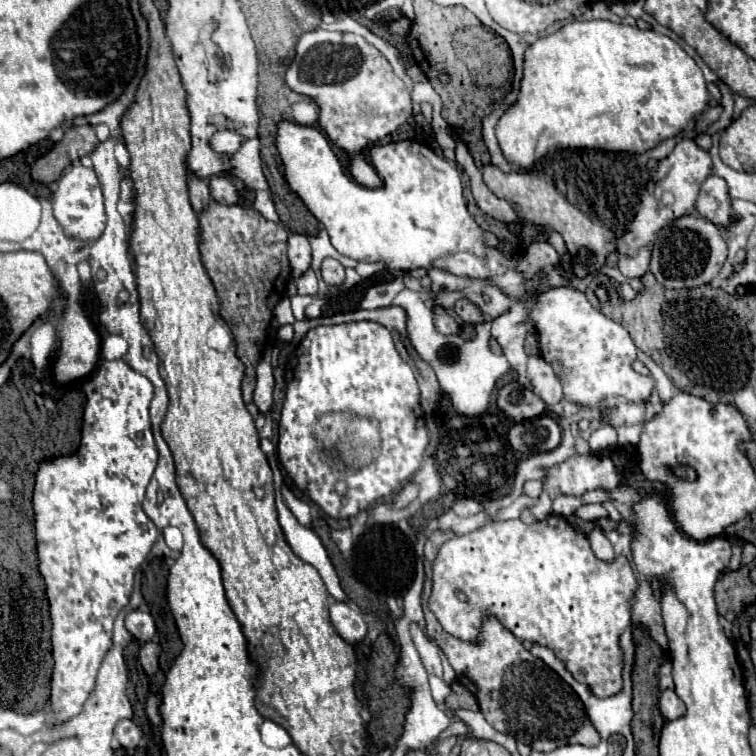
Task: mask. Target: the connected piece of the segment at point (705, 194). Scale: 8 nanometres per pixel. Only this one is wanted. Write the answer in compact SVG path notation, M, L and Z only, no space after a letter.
M711 174L705 180L705 184L701 186L699 198L697 198L697 212L709 222L723 226L723 228L735 222L731 198L729 198L729 186L721 176Z

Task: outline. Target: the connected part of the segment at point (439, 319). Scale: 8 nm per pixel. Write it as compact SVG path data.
M435 308L433 312L435 312L435 324L437 324L439 332L443 332L443 334L457 334L459 332L457 322L443 308Z

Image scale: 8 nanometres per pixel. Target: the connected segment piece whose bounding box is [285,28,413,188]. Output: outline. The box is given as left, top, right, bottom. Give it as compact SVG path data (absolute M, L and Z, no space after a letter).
M311 30L305 32L299 42L297 42L297 56L293 64L289 66L285 74L285 82L291 90L309 96L317 106L319 106L319 126L325 130L329 140L337 146L343 148L351 156L349 172L351 176L359 182L365 184L367 188L377 188L381 186L379 176L373 172L371 164L365 160L363 150L377 140L383 140L387 134L395 132L401 124L405 124L411 118L411 96L405 84L393 74L391 64L387 58L371 44L367 44L361 36L349 34L349 32L329 32L329 30Z

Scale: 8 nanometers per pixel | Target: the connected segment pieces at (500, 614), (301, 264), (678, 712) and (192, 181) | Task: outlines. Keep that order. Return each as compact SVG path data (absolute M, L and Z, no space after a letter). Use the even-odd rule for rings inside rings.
M551 514L547 520L535 524L525 524L523 520L489 522L469 534L447 540L433 560L429 608L443 630L463 642L476 642L481 620L493 616L519 640L531 640L553 648L557 656L565 660L573 678L589 684L597 696L611 696L621 690L623 652L619 648L619 636L631 622L635 590L637 580L625 556L617 556L613 562L595 558L587 536L577 532L565 518ZM455 590L465 592L467 602L461 602Z
M291 234L289 236L289 264L293 278L299 278L305 274L311 266L311 246L309 238L303 234Z
M663 690L659 696L659 710L667 720L675 720L685 714L685 704L675 694L675 690Z
M189 174L189 196L191 196L191 206L195 208L195 212L203 212L207 208L207 204L211 202L207 182L193 174Z

